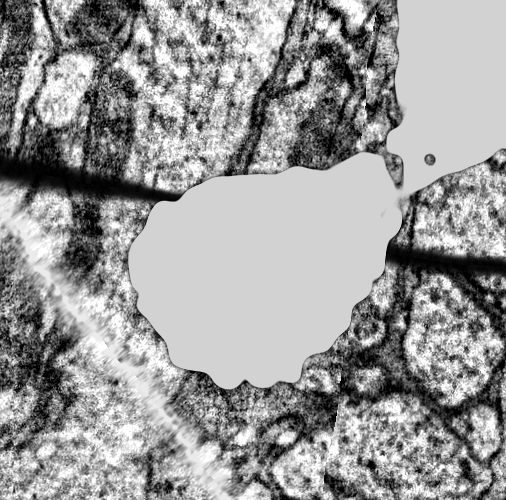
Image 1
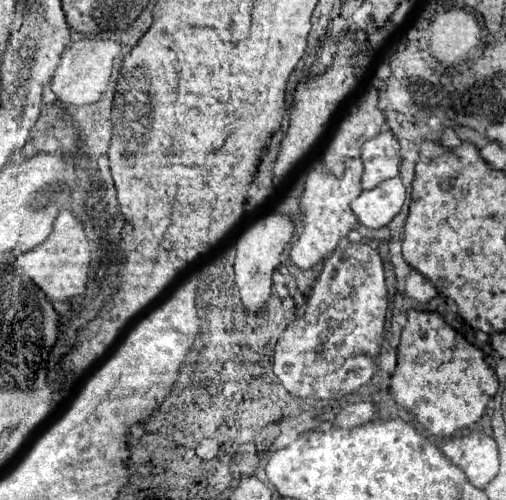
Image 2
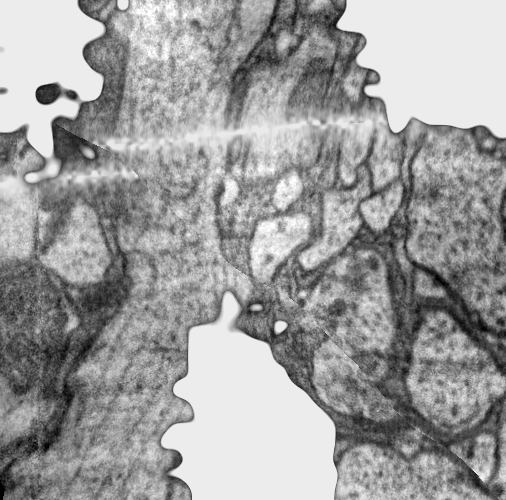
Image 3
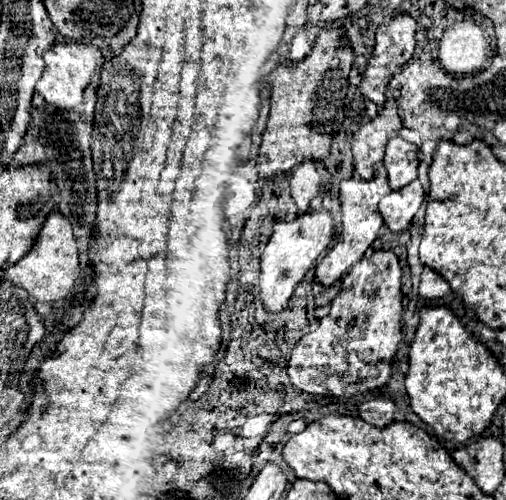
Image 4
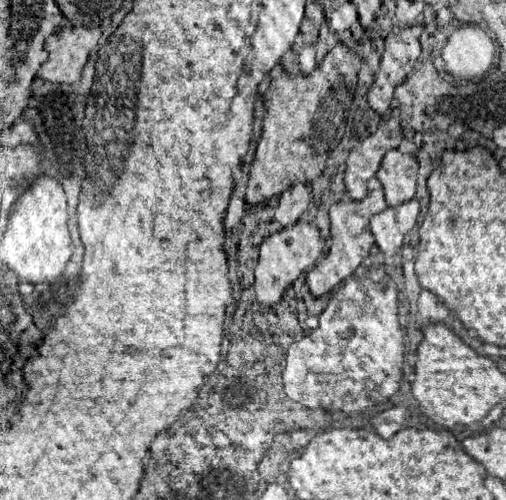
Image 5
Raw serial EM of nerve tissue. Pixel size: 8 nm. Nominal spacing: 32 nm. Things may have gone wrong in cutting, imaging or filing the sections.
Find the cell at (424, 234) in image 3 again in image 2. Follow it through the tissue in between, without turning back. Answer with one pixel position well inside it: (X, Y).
(457, 238)

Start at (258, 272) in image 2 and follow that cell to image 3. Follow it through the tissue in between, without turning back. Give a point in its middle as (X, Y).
(276, 239)

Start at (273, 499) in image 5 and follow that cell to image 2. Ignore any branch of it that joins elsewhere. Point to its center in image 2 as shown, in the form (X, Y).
(251, 499)

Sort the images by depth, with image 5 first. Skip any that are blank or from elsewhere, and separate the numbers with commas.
5, 3, 4, 1, 2

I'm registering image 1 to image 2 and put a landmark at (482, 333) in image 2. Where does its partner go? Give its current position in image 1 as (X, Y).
(490, 294)

